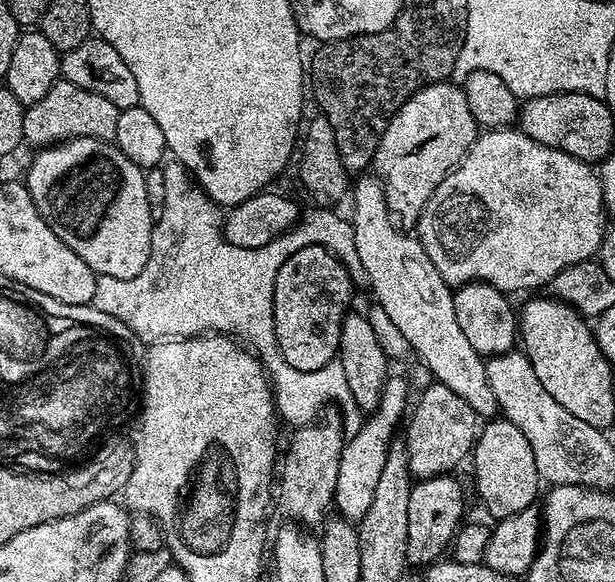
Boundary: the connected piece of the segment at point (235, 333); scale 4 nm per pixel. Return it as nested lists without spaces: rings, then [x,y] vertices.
[[[169,160],[160,167],[163,172],[163,188],[165,199],[160,218],[153,224],[151,236],[151,256],[147,256],[147,264],[139,276],[127,280],[98,277],[92,306],[99,312],[107,312],[107,316],[115,316],[134,335],[148,340],[172,340],[174,338],[192,338],[204,336],[210,332],[232,336],[240,340],[252,353],[256,354],[266,375],[271,379],[271,389],[275,410],[282,419],[290,422],[293,428],[306,427],[312,423],[313,417],[334,398],[345,410],[353,410],[354,403],[351,390],[348,388],[346,373],[338,360],[326,364],[323,368],[315,368],[311,372],[303,372],[291,368],[278,353],[277,337],[273,331],[273,293],[275,292],[275,276],[279,268],[295,252],[304,246],[324,246],[326,250],[337,255],[342,266],[349,270],[354,287],[366,285],[365,269],[359,260],[359,250],[355,248],[355,232],[353,223],[348,217],[336,218],[334,211],[321,208],[316,212],[317,218],[310,222],[298,221],[292,230],[286,230],[263,248],[235,248],[223,237],[222,227],[213,219],[214,203],[210,202],[204,190],[197,185],[192,174],[185,165],[176,160]]]

